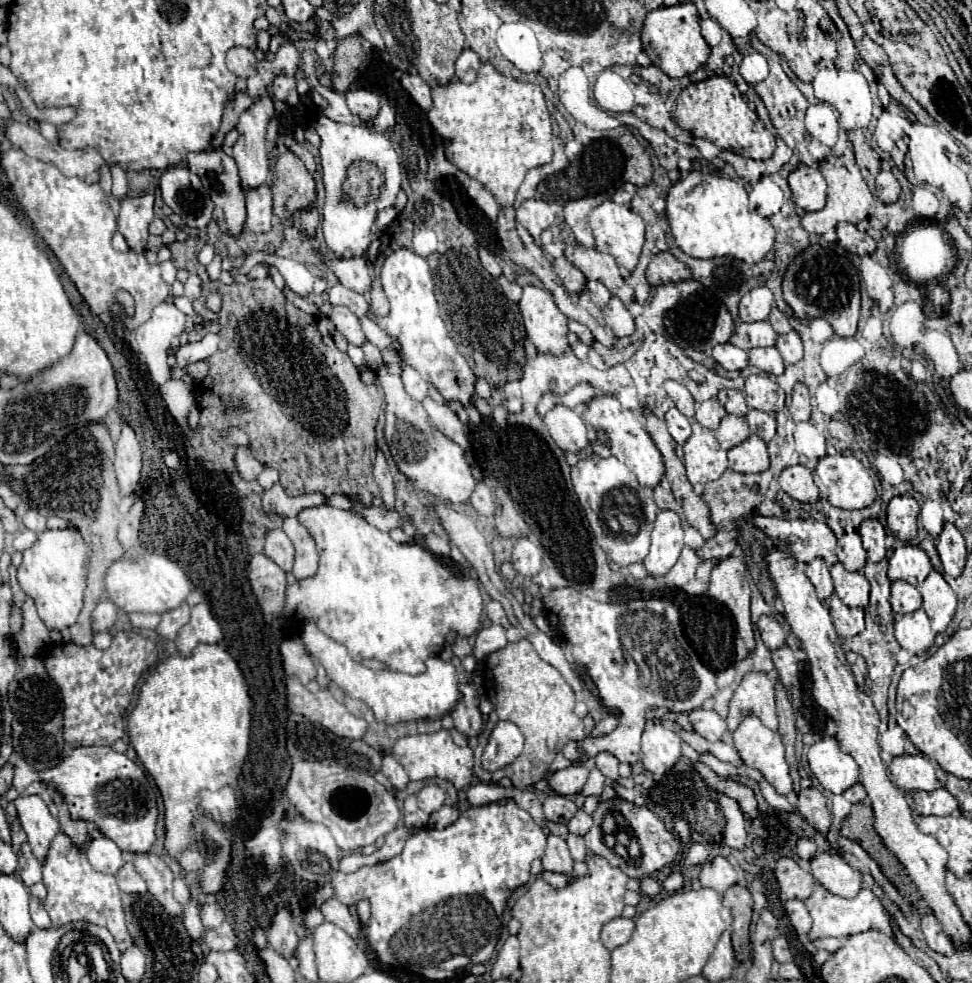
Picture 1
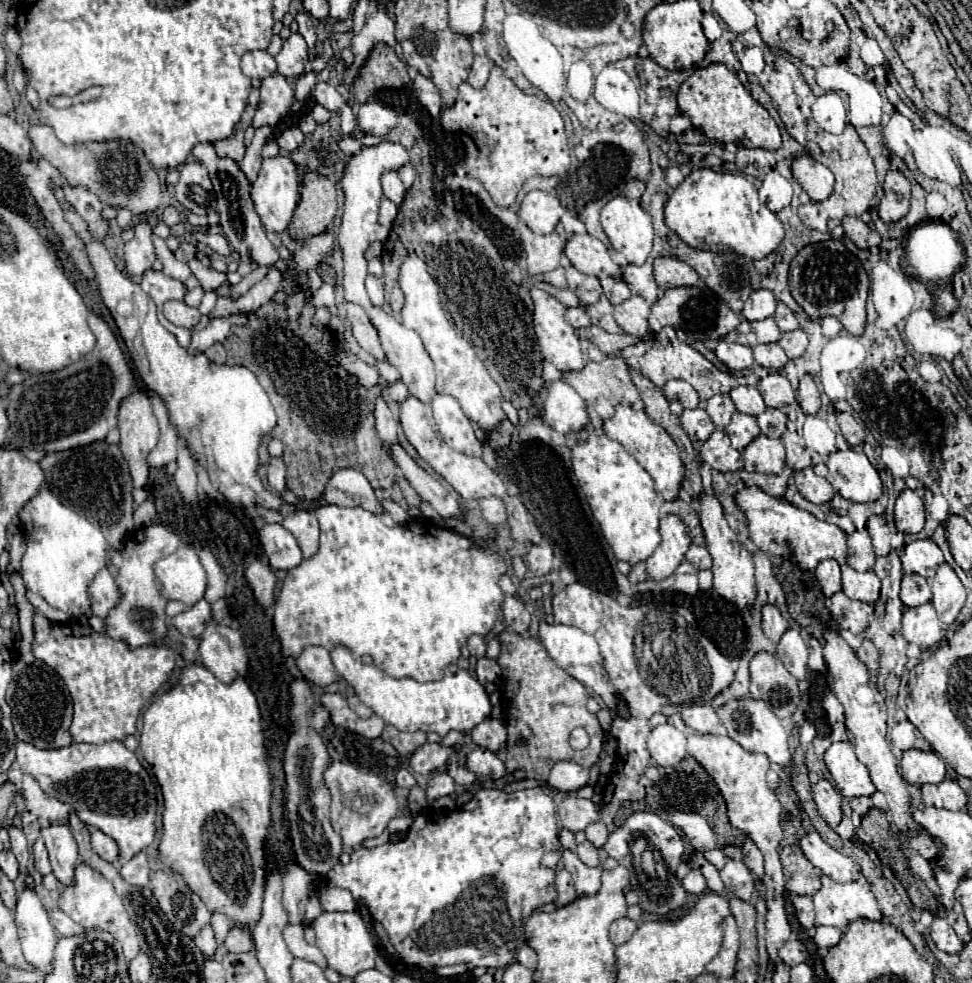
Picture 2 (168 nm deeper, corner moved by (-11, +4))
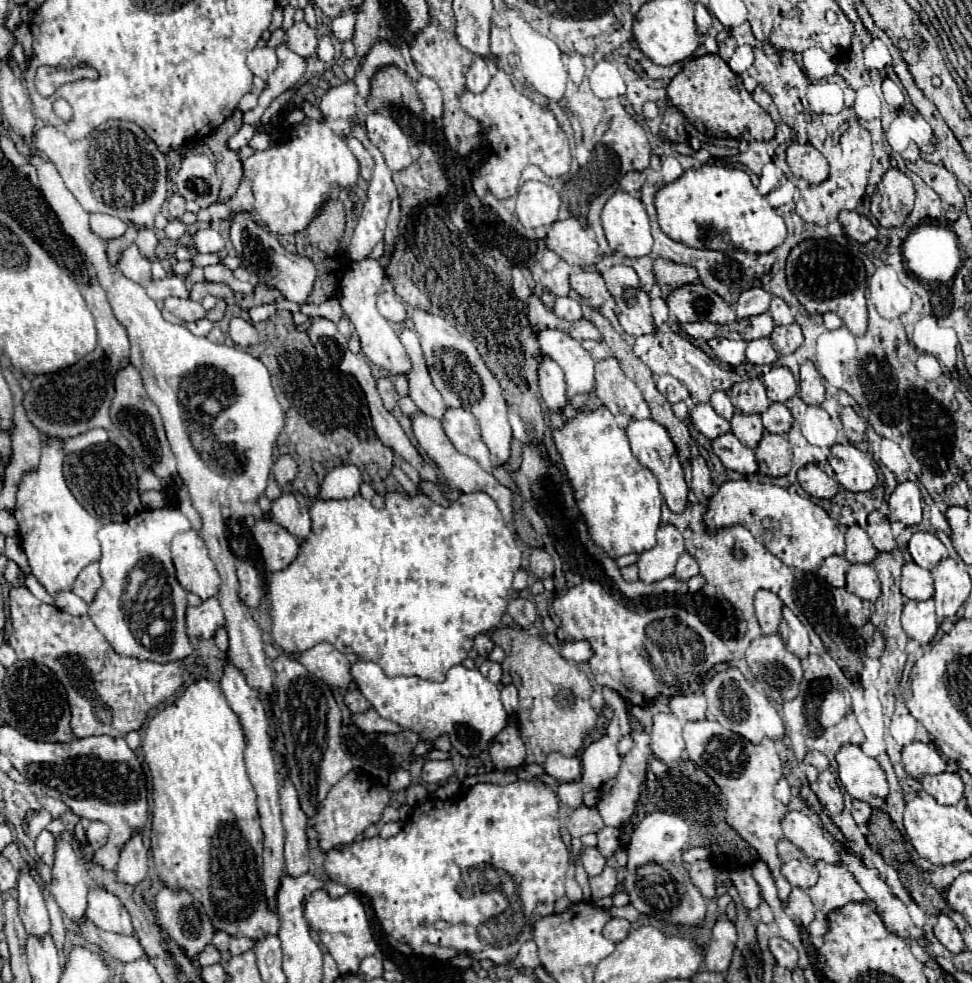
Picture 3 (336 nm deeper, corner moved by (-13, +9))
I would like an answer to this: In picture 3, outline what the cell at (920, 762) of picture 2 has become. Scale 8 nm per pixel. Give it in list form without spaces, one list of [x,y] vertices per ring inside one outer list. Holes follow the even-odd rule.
[[[912,742],[904,746],[902,762],[912,778],[920,778],[926,774],[940,774],[946,770],[946,760],[938,754],[936,746],[924,742]]]

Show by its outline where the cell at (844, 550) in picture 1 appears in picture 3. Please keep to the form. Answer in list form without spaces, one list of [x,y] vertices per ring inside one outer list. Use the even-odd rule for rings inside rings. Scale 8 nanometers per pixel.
[[[850,526],[846,532],[846,552],[844,558],[848,562],[864,562],[870,564],[878,556],[878,550],[874,548],[870,536],[860,526]]]

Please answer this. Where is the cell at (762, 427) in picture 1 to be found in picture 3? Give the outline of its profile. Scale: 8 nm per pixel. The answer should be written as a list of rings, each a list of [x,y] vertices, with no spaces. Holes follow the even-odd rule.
[[[770,404],[766,412],[762,412],[764,428],[772,434],[786,434],[794,422],[792,412],[784,404]]]

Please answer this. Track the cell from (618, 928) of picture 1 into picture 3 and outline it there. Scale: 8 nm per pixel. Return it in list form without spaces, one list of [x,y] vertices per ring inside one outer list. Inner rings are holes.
[[[622,918],[608,920],[608,924],[602,930],[602,934],[612,942],[622,942],[628,936],[628,932],[630,932],[630,922],[622,920]]]

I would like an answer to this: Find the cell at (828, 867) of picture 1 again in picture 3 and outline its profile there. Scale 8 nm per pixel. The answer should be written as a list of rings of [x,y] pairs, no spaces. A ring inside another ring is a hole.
[[[786,812],[780,820],[784,836],[794,842],[806,856],[812,860],[826,860],[830,864],[838,864],[838,848],[834,848],[834,840],[822,830],[816,816],[808,816],[804,812]]]

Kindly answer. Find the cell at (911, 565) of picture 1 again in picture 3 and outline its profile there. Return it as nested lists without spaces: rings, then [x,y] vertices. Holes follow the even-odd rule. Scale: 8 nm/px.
[[[914,532],[908,542],[908,552],[914,562],[926,570],[932,570],[940,560],[948,556],[946,546],[936,538],[936,534],[930,532]]]

